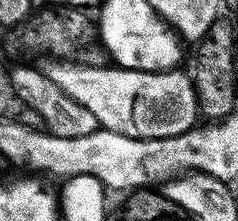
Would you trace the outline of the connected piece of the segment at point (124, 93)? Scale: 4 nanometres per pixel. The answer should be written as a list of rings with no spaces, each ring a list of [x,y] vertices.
[[[52,61],[46,73],[78,105],[94,113],[99,126],[131,139],[174,139],[193,130],[199,116],[193,78],[180,69],[140,71],[115,65],[89,67],[79,61]]]

